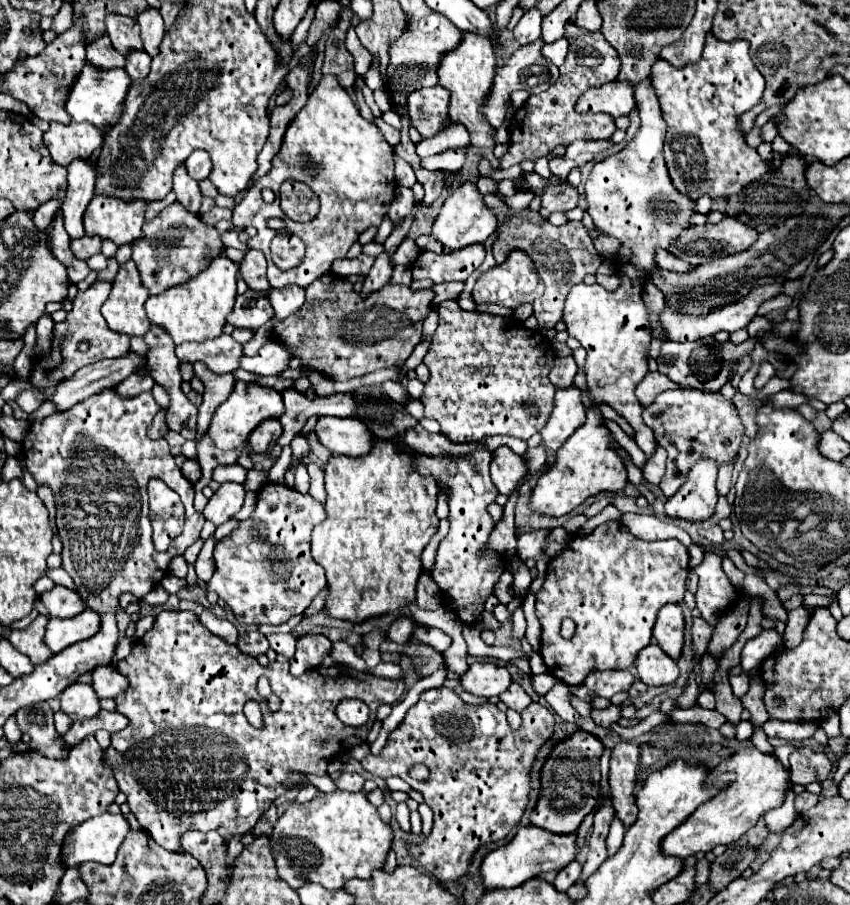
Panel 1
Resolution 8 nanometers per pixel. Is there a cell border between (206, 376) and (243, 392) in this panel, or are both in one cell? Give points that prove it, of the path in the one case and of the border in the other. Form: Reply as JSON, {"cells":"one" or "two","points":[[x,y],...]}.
{"cells":"two","points":[[207,434],[217,406],[228,399],[237,380]]}

